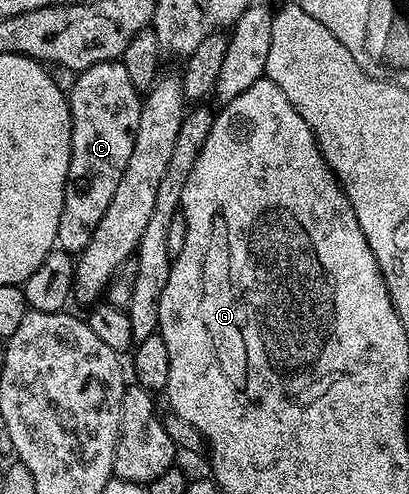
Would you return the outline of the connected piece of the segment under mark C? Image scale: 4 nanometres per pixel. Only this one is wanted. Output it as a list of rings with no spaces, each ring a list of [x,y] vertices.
[[[121,61],[92,65],[92,69],[77,72],[73,79],[74,84],[68,87],[72,121],[70,164],[64,209],[57,225],[57,246],[63,251],[80,253],[92,241],[92,233],[124,175],[136,139],[136,125],[140,125],[142,99]]]

